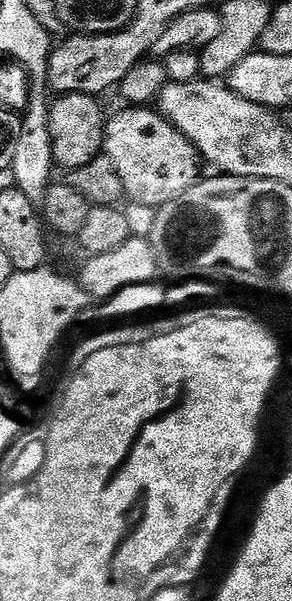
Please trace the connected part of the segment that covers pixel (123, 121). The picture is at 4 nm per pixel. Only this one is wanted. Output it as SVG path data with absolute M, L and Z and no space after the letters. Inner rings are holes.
M125 106L107 120L103 154L114 161L124 194L133 203L158 208L174 201L198 182L202 160L195 145L159 110Z

